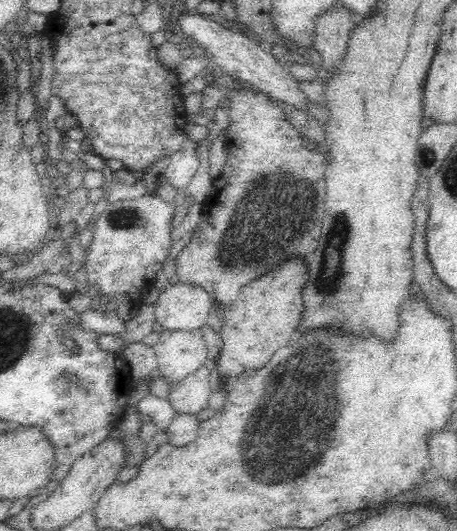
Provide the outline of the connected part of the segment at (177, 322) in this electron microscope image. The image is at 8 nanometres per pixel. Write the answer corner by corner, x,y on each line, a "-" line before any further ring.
178,282
175,285
169,285
159,295
155,305
156,322
164,330
192,331
200,329
207,325
207,315
214,304
211,295
205,289
191,284

